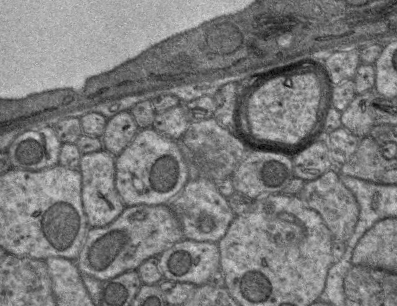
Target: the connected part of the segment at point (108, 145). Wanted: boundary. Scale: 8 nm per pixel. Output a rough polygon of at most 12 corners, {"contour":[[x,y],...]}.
{"contour":[[130,112],[107,120],[103,149],[118,156],[139,127]]}

